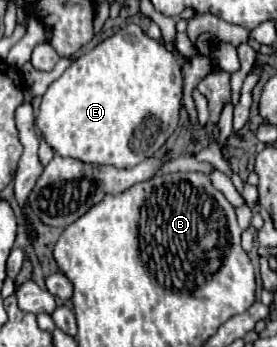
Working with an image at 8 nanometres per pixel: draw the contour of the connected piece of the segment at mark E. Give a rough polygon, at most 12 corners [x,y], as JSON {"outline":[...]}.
{"outline":[[134,23],[42,95],[60,157],[134,167],[180,115],[176,55]]}

